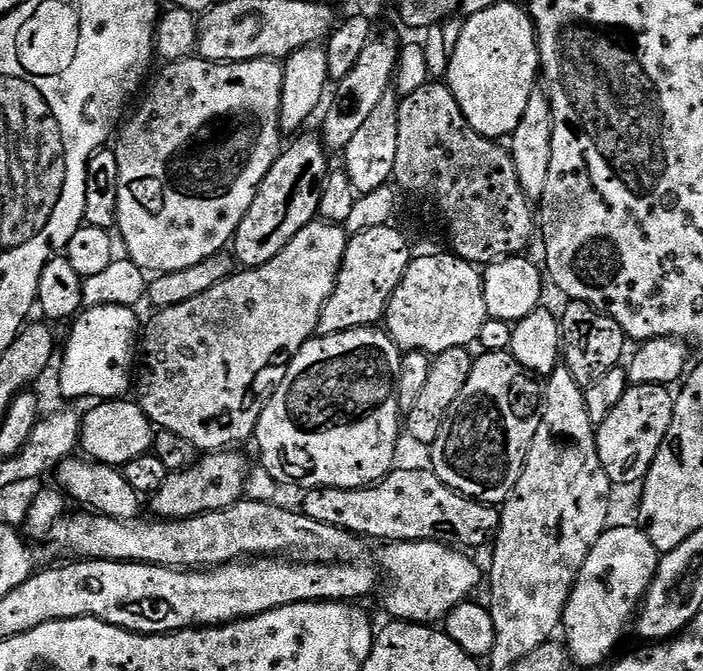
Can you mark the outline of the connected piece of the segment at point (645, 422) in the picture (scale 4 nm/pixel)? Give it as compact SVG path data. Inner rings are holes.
M632 384L628 387L618 406L606 414L596 429L598 458L602 462L602 470L606 470L613 485L639 485L643 481L666 438L666 430L670 430L673 418L674 396L665 385Z

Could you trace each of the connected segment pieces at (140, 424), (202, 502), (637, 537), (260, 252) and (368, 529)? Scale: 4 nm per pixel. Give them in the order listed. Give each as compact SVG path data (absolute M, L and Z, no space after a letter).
M117 398L96 402L80 421L80 443L83 455L97 464L123 466L134 458L145 455L152 447L154 425L140 405L132 398Z
M221 450L203 453L187 472L169 472L166 482L162 482L159 490L150 497L153 517L161 520L185 520L234 506L244 496L246 469L249 467L247 464L248 460L240 450Z
M609 526L594 542L590 554L586 554L586 562L582 562L582 570L572 587L566 609L567 619L577 620L580 624L593 624L600 628L609 624L616 628L637 615L644 595L652 584L654 574L660 565L661 553L646 538L643 527L615 528Z
M297 135L293 139L297 140L289 148L287 145L277 156L274 166L270 166L266 178L262 178L256 187L254 202L250 202L246 218L242 218L232 238L230 251L241 269L266 266L270 258L277 256L294 239L298 230L317 219L320 211L319 187L330 171L330 156L319 135L304 135Z
M393 467L387 476L365 488L309 488L301 495L299 511L314 522L379 542L436 540L457 550L472 550L468 548L480 548L495 537L500 529L499 507L455 492L427 467L400 467Z

